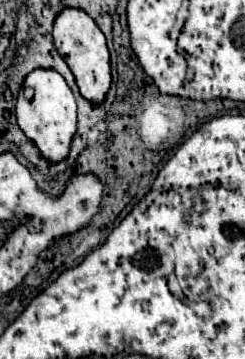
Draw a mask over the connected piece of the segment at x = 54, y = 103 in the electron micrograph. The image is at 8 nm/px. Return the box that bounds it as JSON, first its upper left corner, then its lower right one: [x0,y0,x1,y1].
[16,69,76,165]

